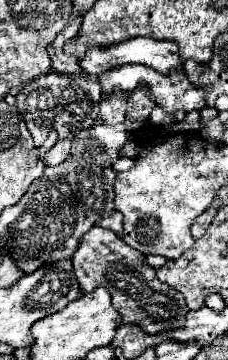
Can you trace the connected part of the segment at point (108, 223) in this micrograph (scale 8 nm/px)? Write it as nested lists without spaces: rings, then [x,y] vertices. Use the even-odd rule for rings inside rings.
[[[114,212],[112,216],[104,218],[104,220],[100,222],[100,226],[108,228],[108,230],[112,230],[112,232],[116,232],[116,234],[120,234],[120,232],[122,232],[122,214],[120,214],[120,212]]]

